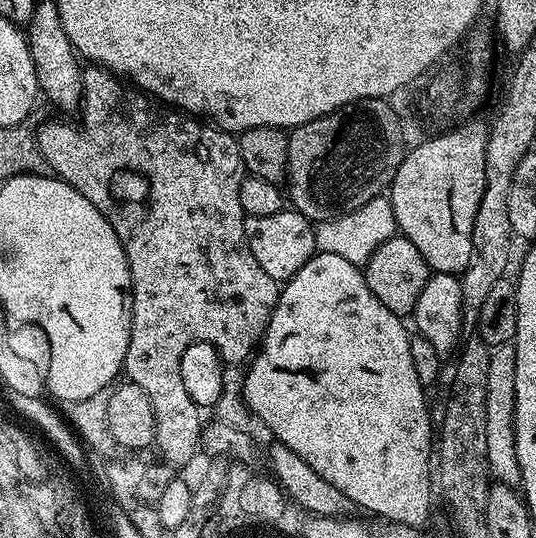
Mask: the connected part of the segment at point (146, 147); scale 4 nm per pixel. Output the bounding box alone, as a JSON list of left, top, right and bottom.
[36,67,280,468]

